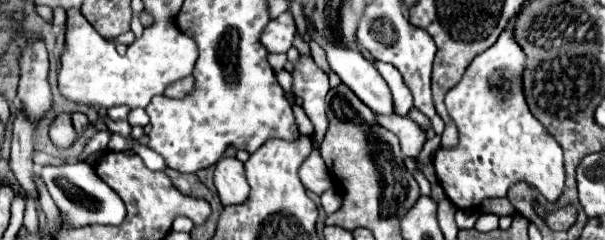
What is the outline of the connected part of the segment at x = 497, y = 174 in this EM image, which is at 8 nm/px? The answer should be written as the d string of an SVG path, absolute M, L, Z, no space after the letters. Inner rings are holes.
M506 30L502 32L502 36L498 38L498 42L492 48L488 48L484 54L474 58L474 62L464 72L462 80L452 90L446 92L444 104L458 128L458 144L454 148L438 146L434 154L434 168L438 174L440 186L444 188L448 200L456 208L462 208L462 210L480 208L480 204L486 198L506 196L508 188L516 182L528 182L536 186L540 194L550 202L554 202L562 194L562 188L564 188L562 148L544 130L544 126L530 114L524 102L524 94L522 94L524 64L526 64L524 52L514 42L512 30Z

